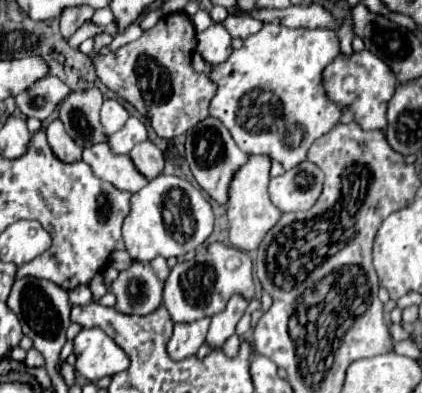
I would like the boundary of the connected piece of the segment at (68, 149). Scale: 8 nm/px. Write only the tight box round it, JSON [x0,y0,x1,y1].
[46,118,82,162]

